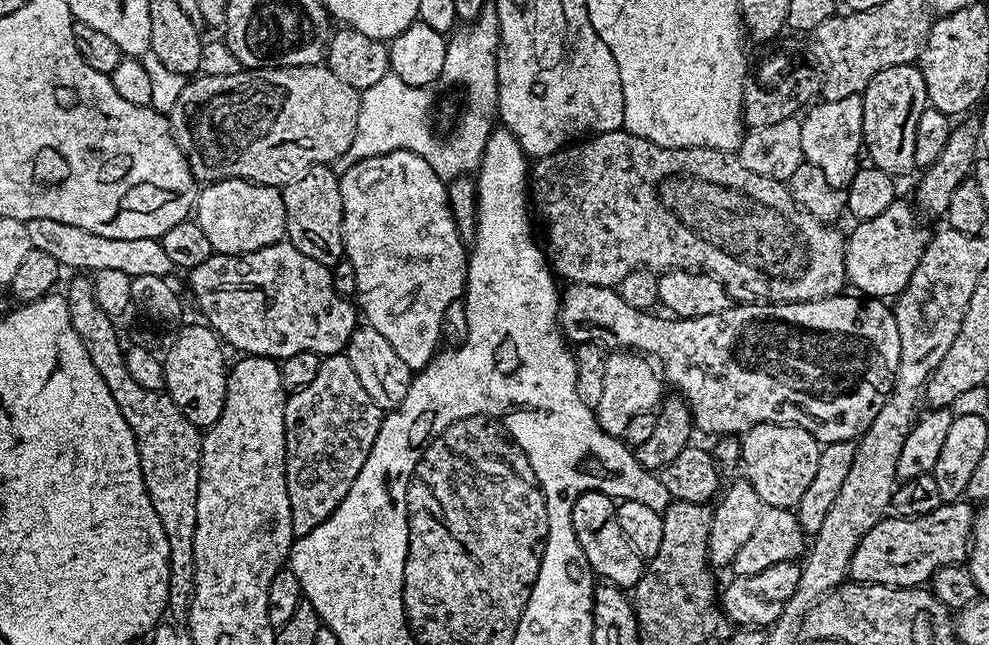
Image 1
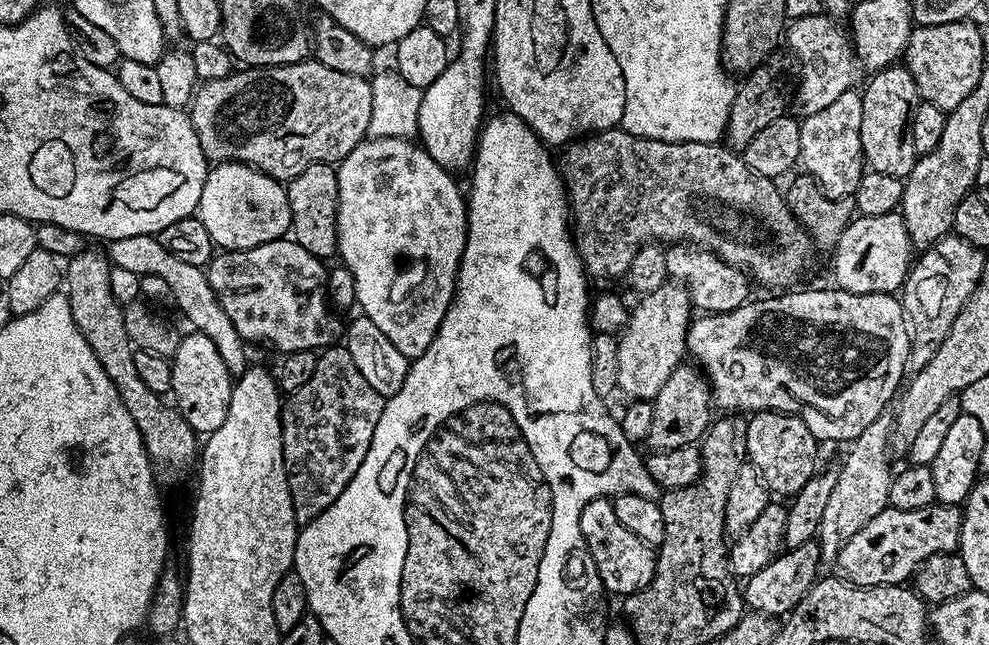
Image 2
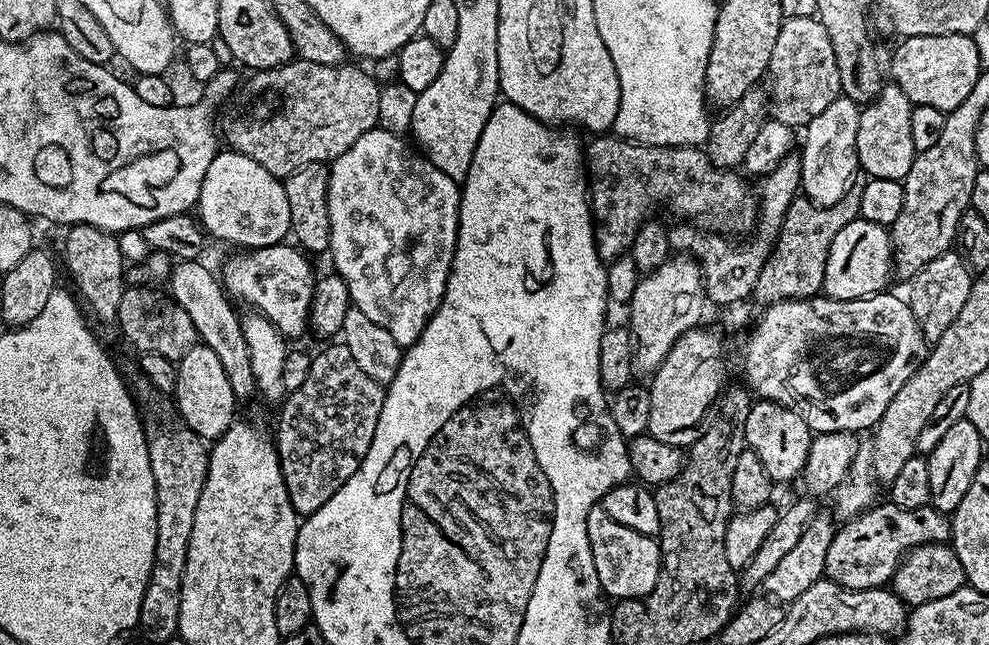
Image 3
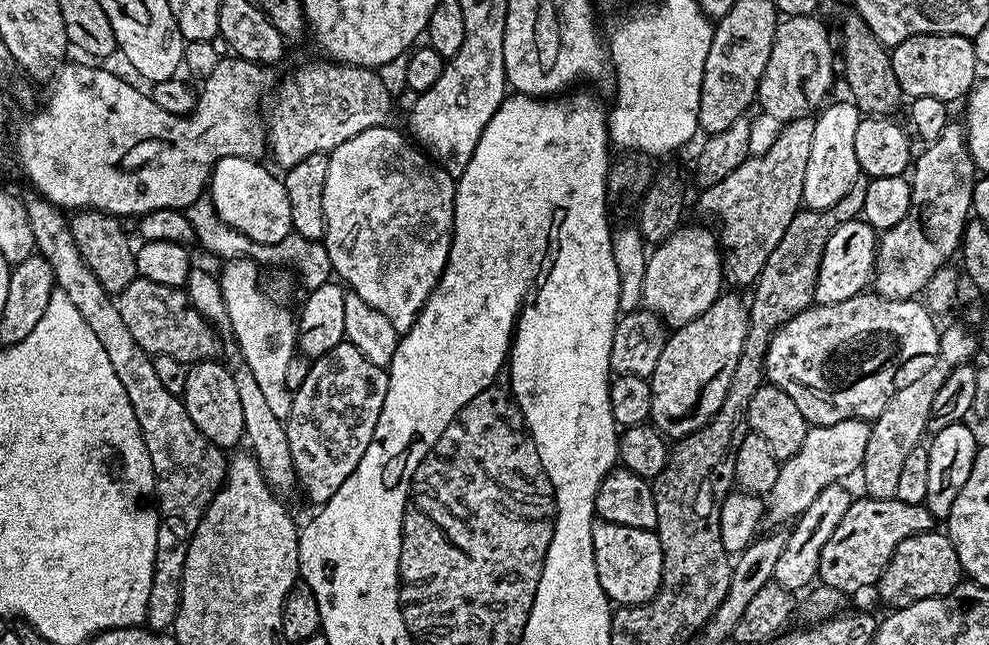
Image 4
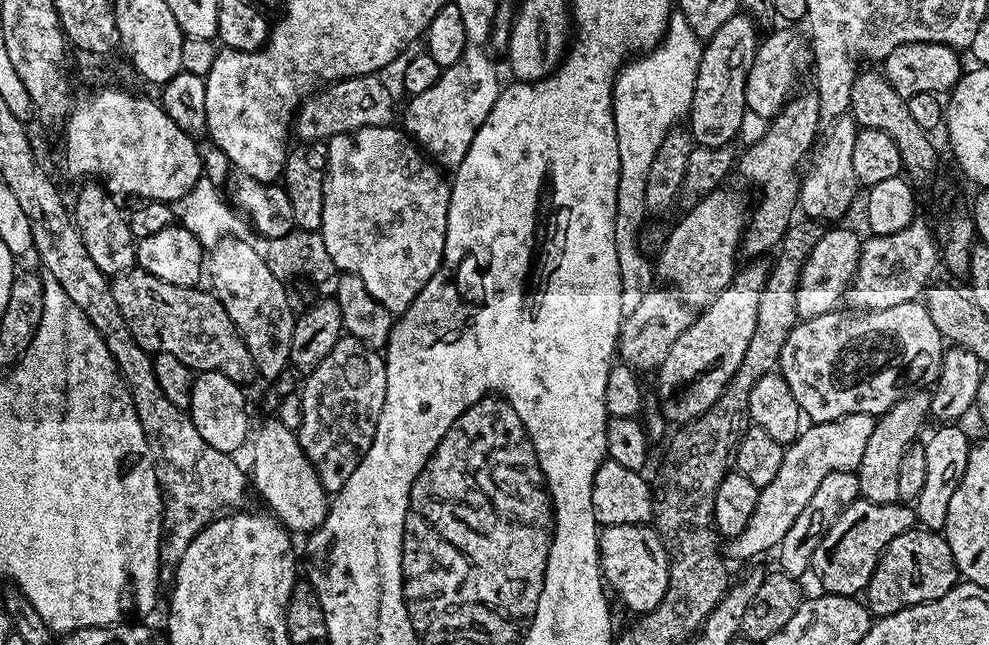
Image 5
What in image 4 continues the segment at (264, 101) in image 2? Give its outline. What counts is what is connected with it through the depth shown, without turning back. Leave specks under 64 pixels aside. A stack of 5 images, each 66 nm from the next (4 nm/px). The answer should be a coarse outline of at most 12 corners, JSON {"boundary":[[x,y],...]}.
{"boundary":[[308,64],[279,81],[281,169],[389,123],[379,71]]}

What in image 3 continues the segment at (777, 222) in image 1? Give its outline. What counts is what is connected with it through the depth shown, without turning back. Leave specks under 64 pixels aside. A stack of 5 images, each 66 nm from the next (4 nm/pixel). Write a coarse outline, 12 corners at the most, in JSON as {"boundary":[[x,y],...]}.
{"boundary":[[600,134],[586,148],[596,249],[611,262],[669,208],[716,234],[757,193],[703,147]]}

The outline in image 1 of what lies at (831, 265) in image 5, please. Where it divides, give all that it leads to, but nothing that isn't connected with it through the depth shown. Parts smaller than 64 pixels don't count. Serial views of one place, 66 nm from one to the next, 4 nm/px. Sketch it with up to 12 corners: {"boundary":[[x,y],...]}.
{"boundary":[[897,198],[859,221],[847,283],[895,298],[924,254],[917,209]]}

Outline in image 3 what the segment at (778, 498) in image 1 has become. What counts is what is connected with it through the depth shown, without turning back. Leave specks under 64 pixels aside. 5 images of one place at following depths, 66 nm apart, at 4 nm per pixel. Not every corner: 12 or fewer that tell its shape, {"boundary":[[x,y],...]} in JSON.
{"boundary":[[757,399],[745,445],[774,482],[803,473],[814,433],[797,409]]}

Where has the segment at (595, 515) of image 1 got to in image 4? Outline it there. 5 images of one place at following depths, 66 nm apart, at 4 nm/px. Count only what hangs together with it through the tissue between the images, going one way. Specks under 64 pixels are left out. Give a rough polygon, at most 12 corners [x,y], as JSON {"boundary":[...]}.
{"boundary":[[597,519],[594,566],[616,606],[662,582],[655,531]]}

